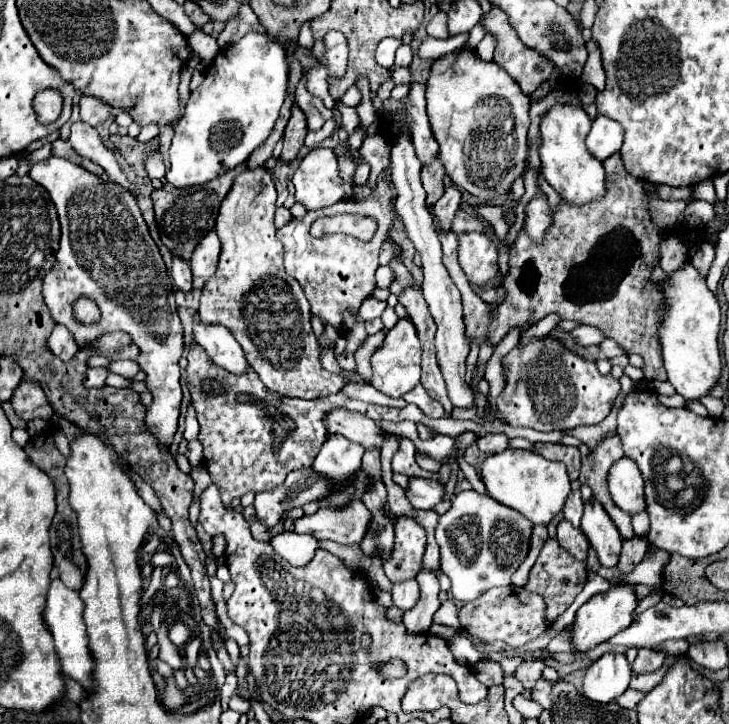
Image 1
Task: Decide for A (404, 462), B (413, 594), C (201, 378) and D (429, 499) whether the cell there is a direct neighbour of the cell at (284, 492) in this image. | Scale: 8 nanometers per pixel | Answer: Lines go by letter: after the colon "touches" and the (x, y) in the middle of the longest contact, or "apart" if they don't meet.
A: apart
B: apart
C: touches (284, 480)
D: apart

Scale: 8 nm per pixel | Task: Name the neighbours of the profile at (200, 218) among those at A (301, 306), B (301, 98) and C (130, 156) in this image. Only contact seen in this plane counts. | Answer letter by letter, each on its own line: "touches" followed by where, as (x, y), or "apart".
A: touches (220, 204)
B: apart
C: apart

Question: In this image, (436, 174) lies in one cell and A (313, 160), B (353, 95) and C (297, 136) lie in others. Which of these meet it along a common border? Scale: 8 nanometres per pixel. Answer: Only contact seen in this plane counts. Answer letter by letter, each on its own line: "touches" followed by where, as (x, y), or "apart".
A: apart
B: apart
C: apart

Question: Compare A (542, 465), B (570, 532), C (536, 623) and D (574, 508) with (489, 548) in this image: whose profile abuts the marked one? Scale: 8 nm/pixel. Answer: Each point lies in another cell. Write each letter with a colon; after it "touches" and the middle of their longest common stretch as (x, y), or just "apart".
A: touches (511, 507)
B: apart
C: touches (485, 592)
D: apart

